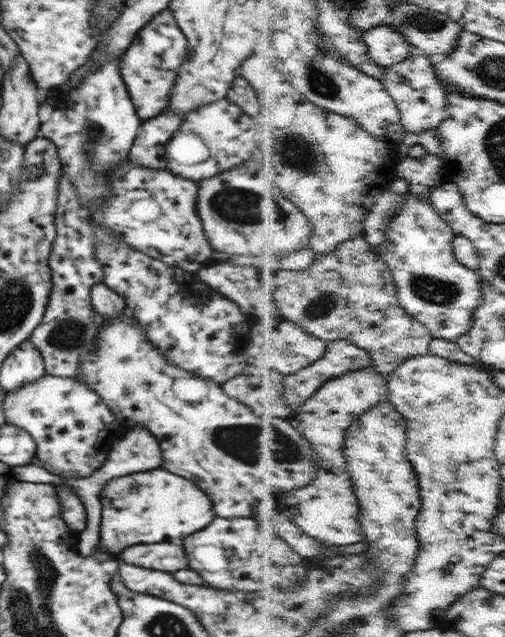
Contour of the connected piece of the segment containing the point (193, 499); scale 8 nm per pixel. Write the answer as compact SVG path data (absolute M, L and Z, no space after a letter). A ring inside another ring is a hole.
M163 469L145 473L130 473L105 483L100 502L103 507L100 521L100 543L108 554L121 553L125 547L139 543L161 543L183 539L201 531L213 521L213 503L193 481L177 477Z

